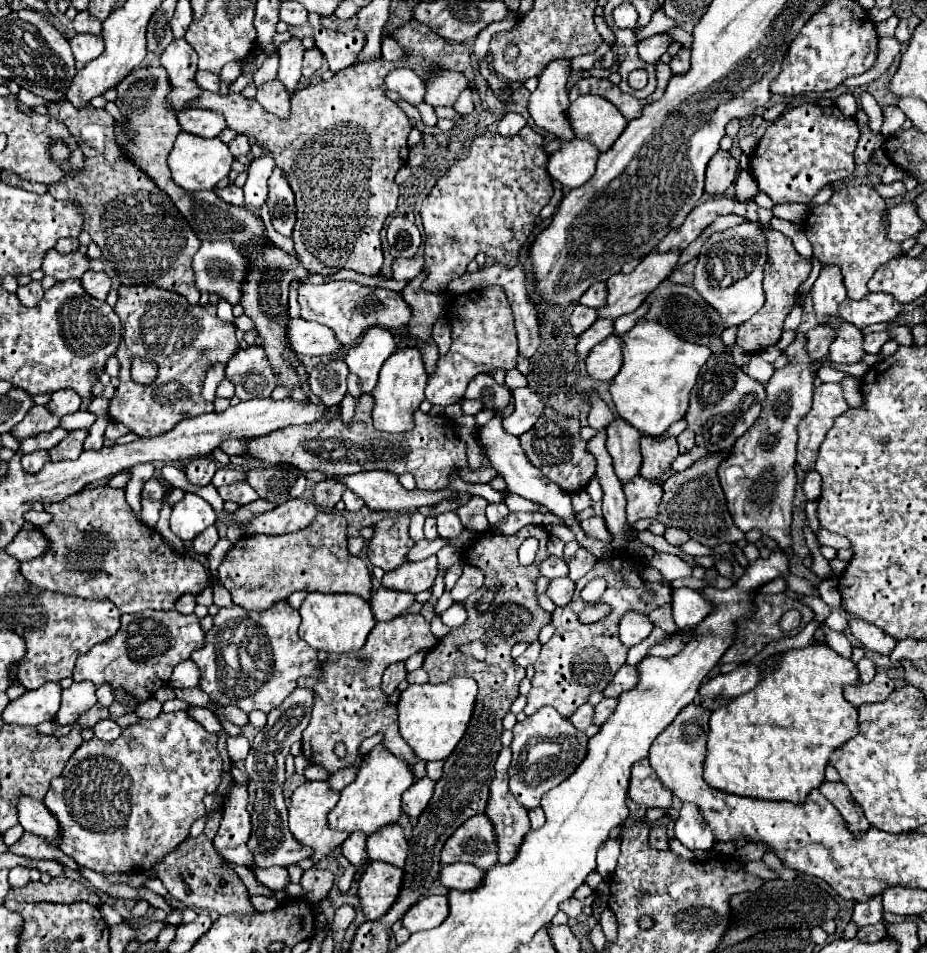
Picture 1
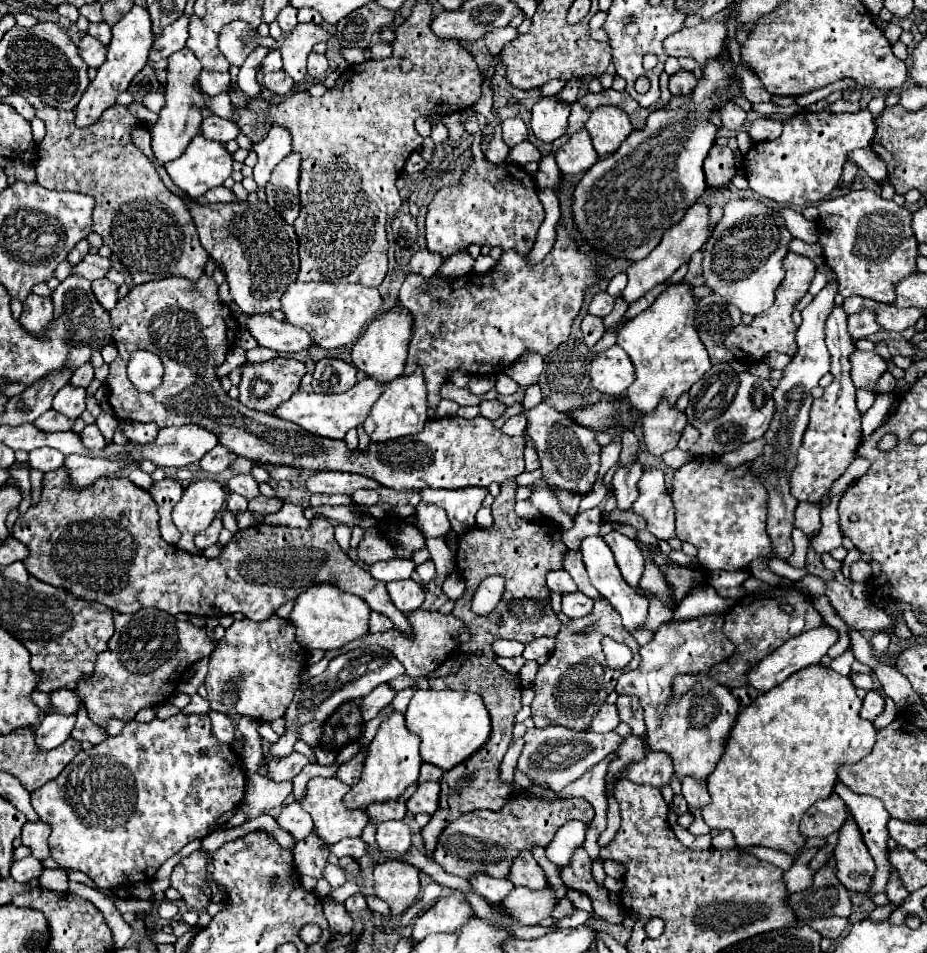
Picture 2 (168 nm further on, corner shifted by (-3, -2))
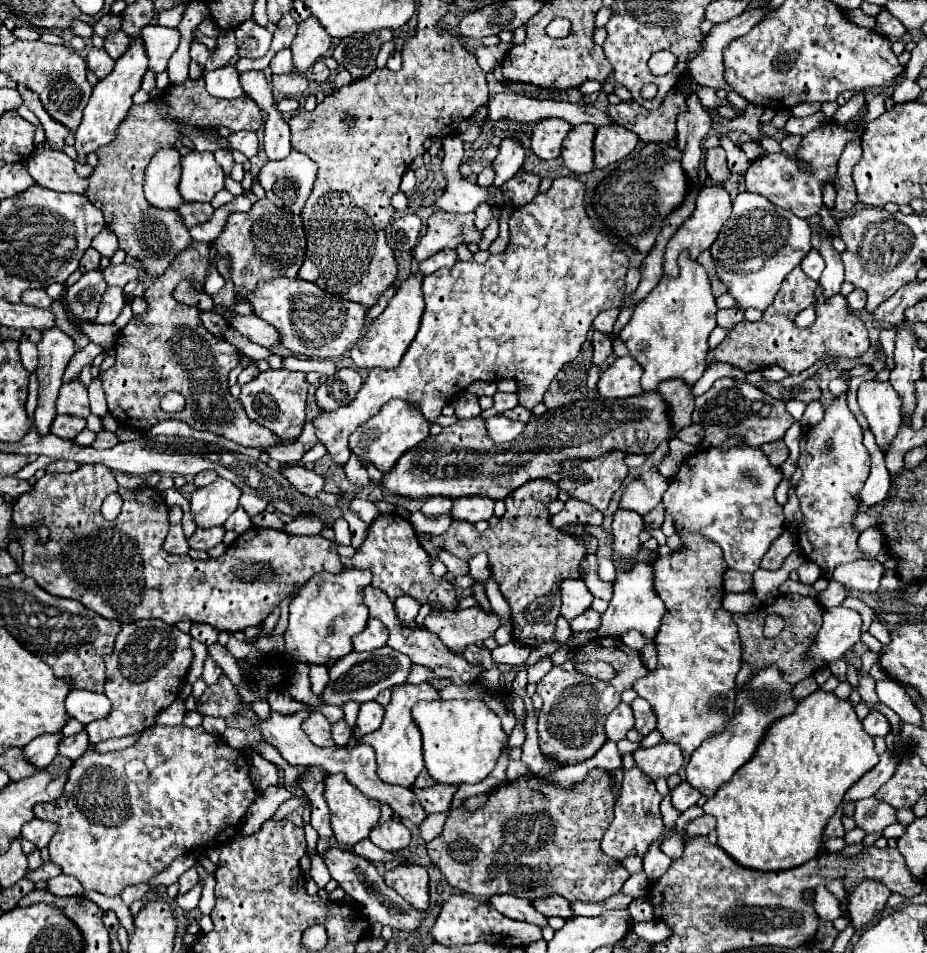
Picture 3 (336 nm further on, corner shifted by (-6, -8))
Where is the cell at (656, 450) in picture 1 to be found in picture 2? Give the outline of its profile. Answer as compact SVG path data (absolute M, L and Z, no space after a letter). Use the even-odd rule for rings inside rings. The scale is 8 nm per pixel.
M660 403L660 407L652 411L652 415L642 417L642 431L644 431L646 447L652 455L662 457L662 453L676 447L680 439L676 417L682 417L682 427L688 423L684 411L680 411L678 407L668 407L668 403Z

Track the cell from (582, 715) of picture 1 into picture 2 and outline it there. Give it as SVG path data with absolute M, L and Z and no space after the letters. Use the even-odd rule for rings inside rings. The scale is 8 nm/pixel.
M604 703L604 707L600 707L596 717L592 719L590 731L608 733L608 731L614 731L618 727L618 723L620 723L620 717L618 717L618 711L616 711L616 705Z

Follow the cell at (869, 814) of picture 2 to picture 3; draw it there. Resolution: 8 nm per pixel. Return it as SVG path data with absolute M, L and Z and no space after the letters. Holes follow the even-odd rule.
M877 797L861 799L855 803L855 823L859 829L863 829L867 835L877 833L883 835L885 827L897 823L895 819L895 809L891 809L887 803L879 801Z

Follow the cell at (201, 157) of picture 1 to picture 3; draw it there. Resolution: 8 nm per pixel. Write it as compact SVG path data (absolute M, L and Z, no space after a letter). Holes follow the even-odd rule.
M193 151L181 157L181 167L179 193L185 201L209 203L217 191L225 189L225 173L211 151Z

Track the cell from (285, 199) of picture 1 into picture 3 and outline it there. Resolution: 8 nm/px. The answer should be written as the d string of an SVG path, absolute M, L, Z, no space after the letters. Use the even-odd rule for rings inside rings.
M293 151L283 161L267 161L259 173L259 181L267 191L267 199L289 213L301 213L313 189L315 177L315 161L299 151Z

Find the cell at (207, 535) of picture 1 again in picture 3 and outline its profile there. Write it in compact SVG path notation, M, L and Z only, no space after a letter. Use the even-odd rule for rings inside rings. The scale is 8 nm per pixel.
M211 527L211 529L197 529L193 533L189 541L189 547L191 549L201 549L201 551L207 551L215 545L219 545L223 541L223 535L225 535L225 527Z

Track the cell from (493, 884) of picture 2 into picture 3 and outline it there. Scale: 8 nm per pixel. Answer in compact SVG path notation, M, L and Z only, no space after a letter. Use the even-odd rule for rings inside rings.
M495 895L489 899L489 903L503 915L517 919L517 921L531 921L539 927L547 925L547 919L533 909L533 905L527 899L519 899L513 895Z

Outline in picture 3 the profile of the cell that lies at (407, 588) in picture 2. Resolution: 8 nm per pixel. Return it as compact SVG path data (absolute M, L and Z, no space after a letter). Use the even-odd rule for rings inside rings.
M401 595L395 599L395 613L399 615L399 619L403 623L413 623L417 613L421 609L421 603L415 599L415 597L409 597L409 595Z

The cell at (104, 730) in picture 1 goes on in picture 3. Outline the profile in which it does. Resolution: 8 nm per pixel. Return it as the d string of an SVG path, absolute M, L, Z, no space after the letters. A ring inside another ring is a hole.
M79 731L77 735L71 735L71 737L65 737L59 745L59 753L69 757L69 759L77 759L81 757L85 751L89 749L89 737L87 737L87 731Z

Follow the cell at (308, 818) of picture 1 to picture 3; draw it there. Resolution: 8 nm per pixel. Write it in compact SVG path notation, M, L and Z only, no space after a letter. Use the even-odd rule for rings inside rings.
M341 773L325 777L323 795L325 795L325 801L331 811L331 827L333 827L333 833L335 833L335 839L339 841L339 845L353 847L357 841L369 837L371 829L379 821L379 803L363 797L363 793L359 793L359 789L355 789L355 785L351 785L347 781L347 777L343 777Z

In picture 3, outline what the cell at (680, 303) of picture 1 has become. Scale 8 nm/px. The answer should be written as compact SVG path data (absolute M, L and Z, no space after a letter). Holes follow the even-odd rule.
M719 309L717 311L717 325L731 331L739 321L743 321L743 311L741 309Z

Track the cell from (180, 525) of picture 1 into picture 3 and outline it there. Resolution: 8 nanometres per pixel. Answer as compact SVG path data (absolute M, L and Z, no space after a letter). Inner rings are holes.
M217 479L207 487L199 487L191 495L191 517L197 527L209 529L223 525L239 505L239 487L227 479Z

